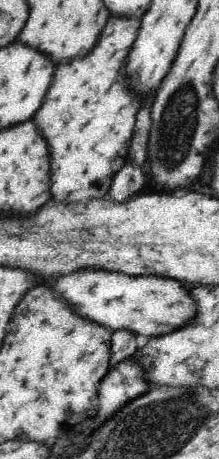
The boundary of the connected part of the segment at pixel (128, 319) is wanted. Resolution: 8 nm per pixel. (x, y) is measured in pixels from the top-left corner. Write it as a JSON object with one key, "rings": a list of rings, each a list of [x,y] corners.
{"rings":[[[78,271],[66,277],[58,277],[54,293],[66,297],[74,305],[76,313],[88,315],[90,319],[110,325],[110,329],[128,329],[136,335],[158,337],[172,333],[174,329],[194,319],[194,301],[188,291],[174,279],[164,277],[126,277],[122,273],[108,271]]]}

